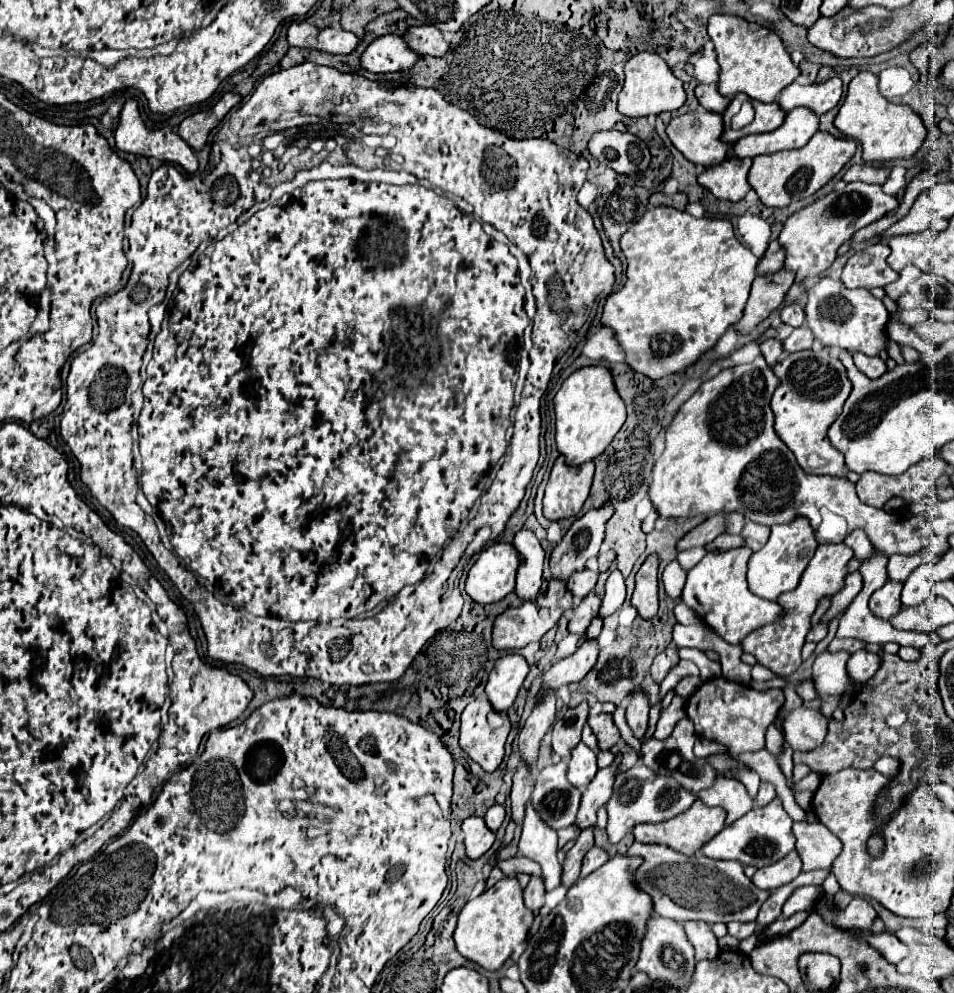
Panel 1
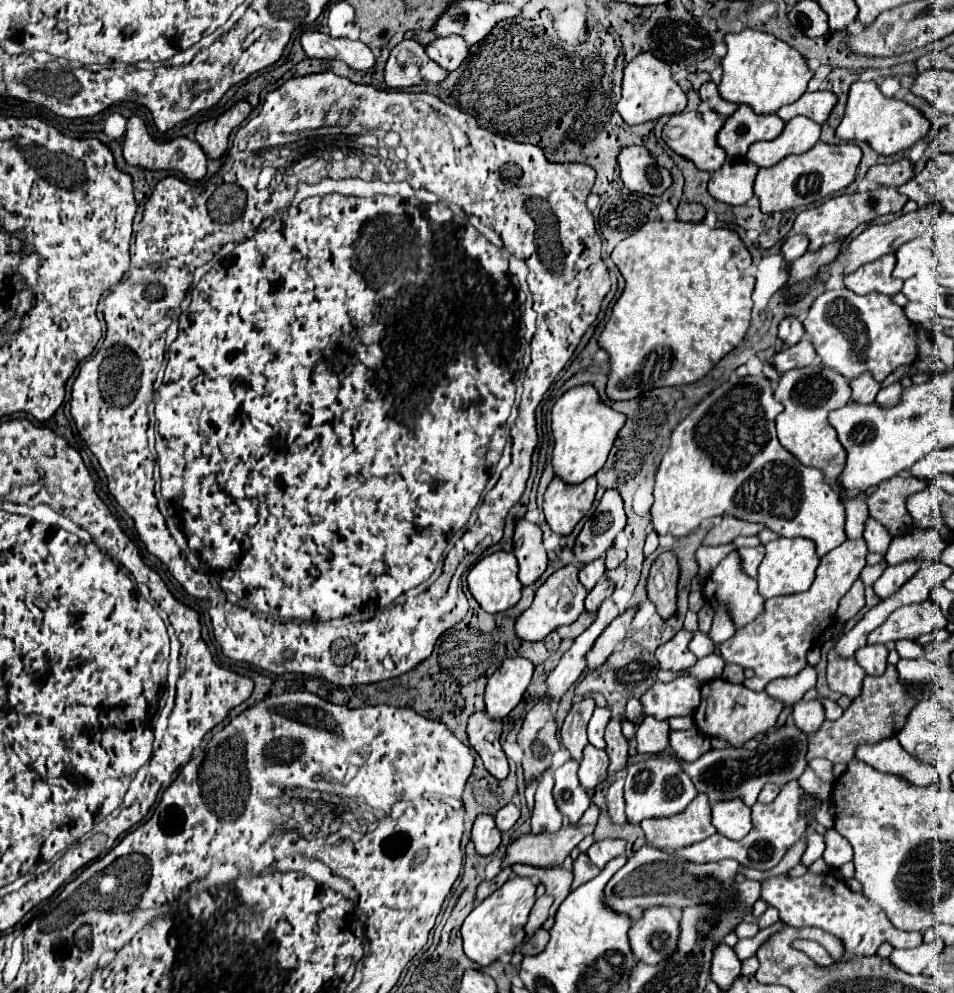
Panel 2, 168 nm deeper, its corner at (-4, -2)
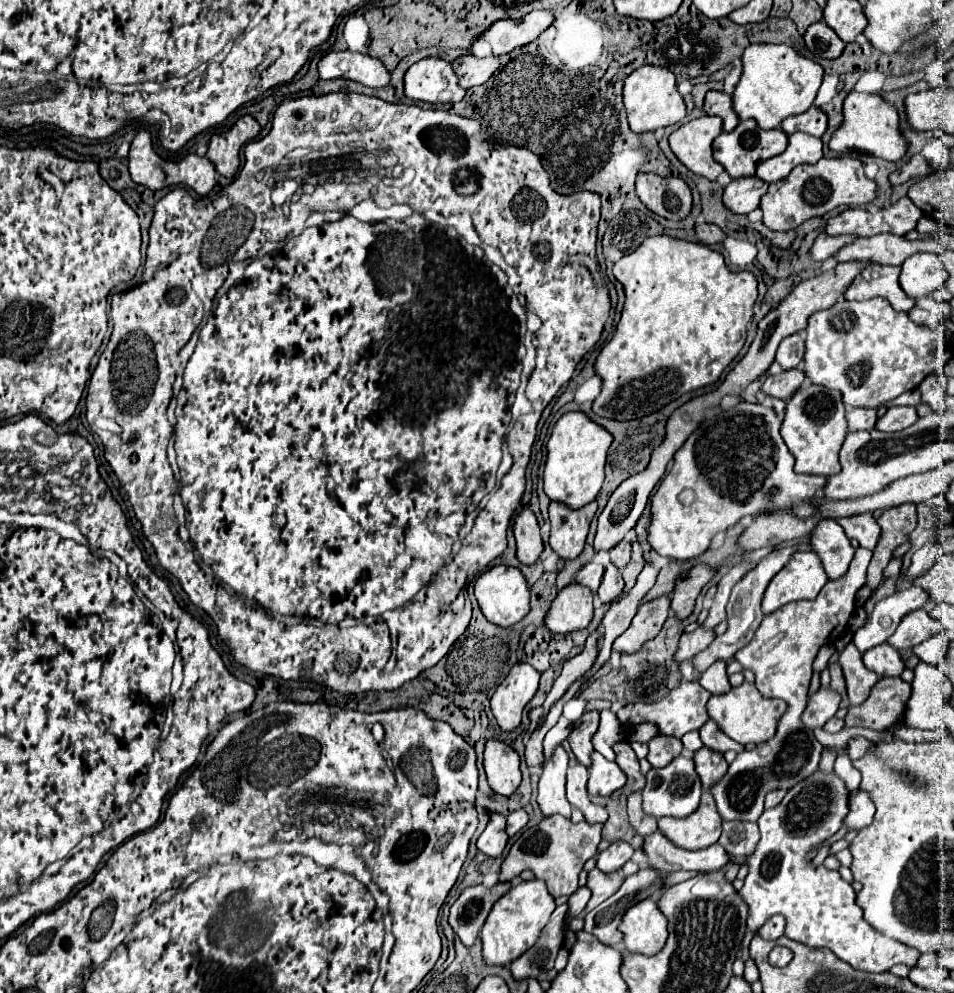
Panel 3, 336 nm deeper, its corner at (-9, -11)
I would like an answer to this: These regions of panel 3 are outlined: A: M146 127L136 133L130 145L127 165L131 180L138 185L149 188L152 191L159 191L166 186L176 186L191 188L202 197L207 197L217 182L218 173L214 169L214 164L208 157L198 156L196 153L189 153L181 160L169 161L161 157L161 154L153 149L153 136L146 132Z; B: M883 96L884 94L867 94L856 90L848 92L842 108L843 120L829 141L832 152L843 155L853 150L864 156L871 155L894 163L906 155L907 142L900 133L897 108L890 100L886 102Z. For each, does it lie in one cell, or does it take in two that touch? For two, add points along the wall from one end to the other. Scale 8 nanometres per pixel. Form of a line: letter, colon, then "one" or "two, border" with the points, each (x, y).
A: one
B: one

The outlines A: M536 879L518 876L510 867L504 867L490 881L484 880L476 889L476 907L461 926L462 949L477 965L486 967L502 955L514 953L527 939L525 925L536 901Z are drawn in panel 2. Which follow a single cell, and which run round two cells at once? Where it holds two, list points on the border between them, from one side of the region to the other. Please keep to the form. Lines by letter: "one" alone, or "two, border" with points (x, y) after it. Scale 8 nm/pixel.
A: two, border (514, 875), (495, 889), (477, 903)

